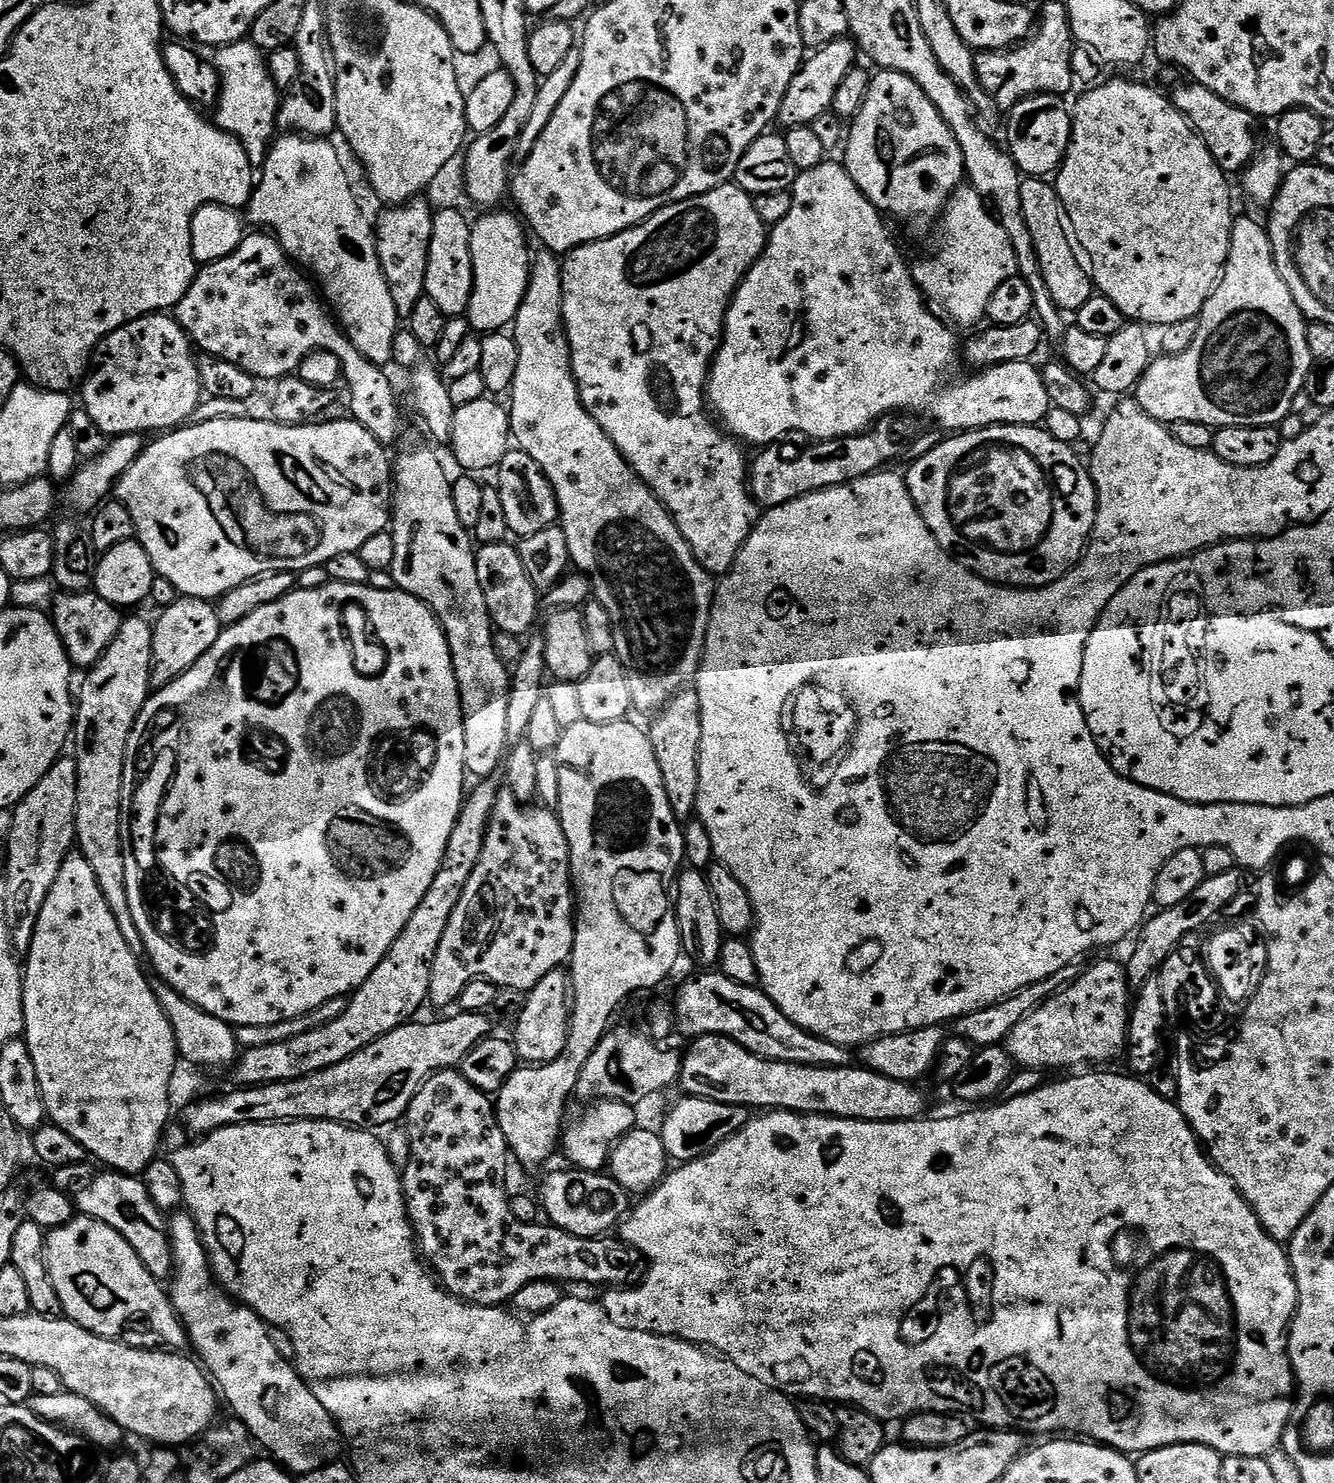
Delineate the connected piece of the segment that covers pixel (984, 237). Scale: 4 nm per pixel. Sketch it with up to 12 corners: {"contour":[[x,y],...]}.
{"contour":[[971,186],[952,193],[916,287],[979,325],[1017,275],[1014,246]]}

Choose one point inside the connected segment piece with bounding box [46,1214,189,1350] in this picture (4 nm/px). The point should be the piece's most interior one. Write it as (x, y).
(103, 1285)

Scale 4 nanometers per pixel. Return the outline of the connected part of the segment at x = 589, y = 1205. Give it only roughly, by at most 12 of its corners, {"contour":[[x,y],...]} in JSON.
{"contour":[[552,1172],[539,1203],[551,1227],[600,1238],[630,1211],[604,1172]]}

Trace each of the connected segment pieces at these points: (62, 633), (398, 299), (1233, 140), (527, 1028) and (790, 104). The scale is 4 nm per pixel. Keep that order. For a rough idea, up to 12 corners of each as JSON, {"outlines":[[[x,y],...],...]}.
{"outlines":[[[94,590],[53,595],[50,619],[77,669],[106,654],[122,612]],[[434,208],[383,209],[378,258],[402,318],[424,294]],[[1195,82],[1172,105],[1225,174],[1258,152],[1257,117]],[[550,970],[523,997],[516,1055],[549,1064],[566,1050],[570,976]],[[835,40],[801,64],[779,123],[815,125],[857,67],[855,40]]]}

